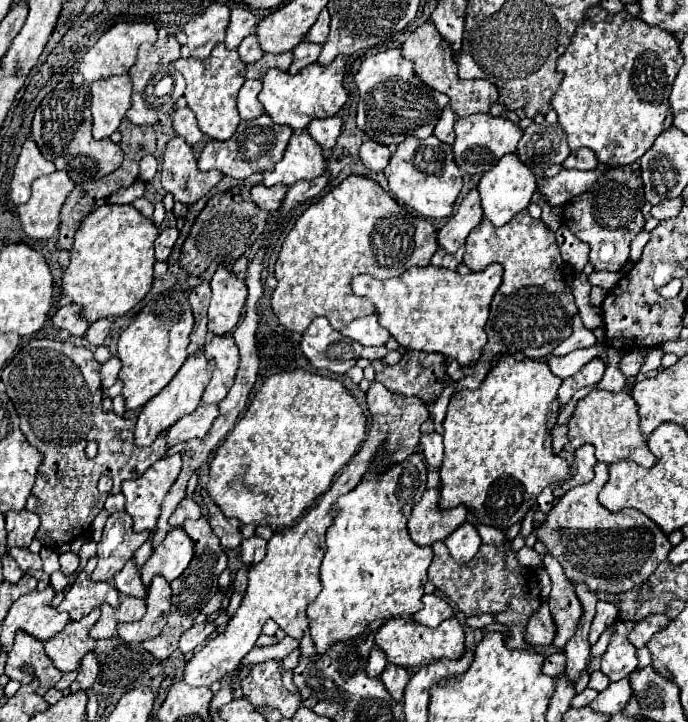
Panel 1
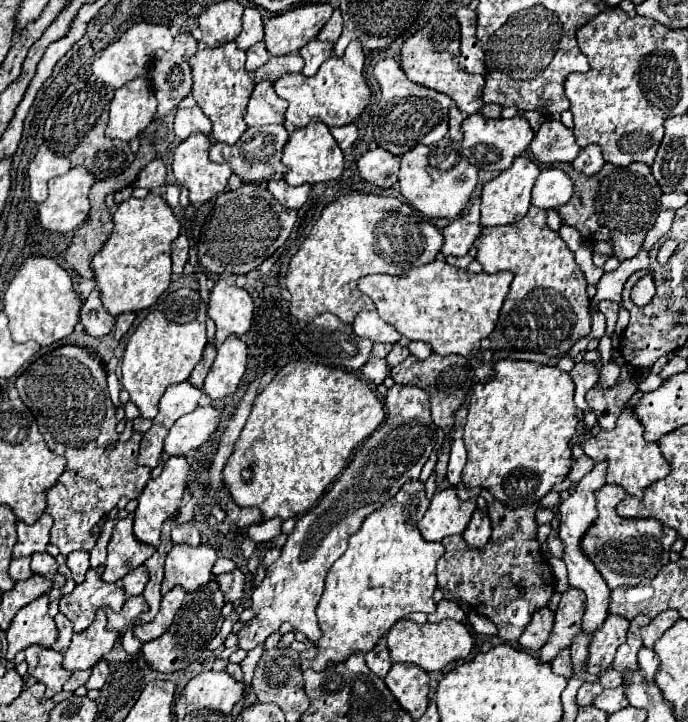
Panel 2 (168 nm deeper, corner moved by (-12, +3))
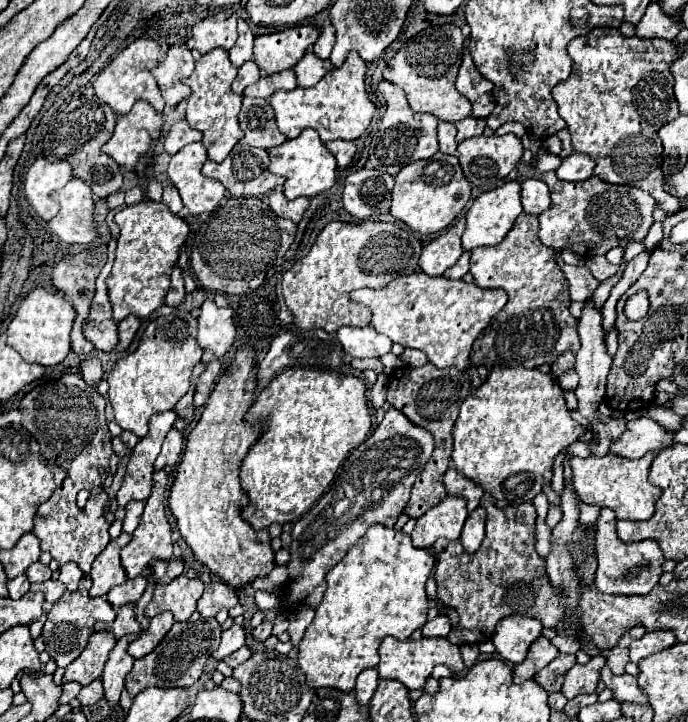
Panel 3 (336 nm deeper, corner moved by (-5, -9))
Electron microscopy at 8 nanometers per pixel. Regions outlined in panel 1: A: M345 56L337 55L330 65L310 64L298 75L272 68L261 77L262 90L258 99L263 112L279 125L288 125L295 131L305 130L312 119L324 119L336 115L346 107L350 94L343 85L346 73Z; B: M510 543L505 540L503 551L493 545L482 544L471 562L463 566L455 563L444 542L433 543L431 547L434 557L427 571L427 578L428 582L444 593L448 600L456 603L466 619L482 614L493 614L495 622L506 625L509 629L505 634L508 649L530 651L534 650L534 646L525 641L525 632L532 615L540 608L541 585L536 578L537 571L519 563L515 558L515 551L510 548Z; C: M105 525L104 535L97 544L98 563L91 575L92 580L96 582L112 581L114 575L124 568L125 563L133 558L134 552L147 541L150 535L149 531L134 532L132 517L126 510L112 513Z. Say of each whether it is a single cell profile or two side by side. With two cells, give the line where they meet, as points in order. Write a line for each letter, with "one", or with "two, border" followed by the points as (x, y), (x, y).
A: one
B: one
C: one

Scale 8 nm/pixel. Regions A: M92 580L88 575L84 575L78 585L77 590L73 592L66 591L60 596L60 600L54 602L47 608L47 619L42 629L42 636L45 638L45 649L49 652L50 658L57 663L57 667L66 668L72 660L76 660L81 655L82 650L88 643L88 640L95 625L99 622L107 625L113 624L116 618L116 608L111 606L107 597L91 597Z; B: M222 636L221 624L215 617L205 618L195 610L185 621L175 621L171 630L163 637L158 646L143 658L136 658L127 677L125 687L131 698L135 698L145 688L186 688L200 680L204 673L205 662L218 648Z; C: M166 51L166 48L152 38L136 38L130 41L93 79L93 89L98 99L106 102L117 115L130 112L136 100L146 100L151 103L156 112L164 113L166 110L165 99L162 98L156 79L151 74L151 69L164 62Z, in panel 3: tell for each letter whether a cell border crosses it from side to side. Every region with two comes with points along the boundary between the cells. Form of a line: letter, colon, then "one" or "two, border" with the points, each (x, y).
A: one
B: one
C: one

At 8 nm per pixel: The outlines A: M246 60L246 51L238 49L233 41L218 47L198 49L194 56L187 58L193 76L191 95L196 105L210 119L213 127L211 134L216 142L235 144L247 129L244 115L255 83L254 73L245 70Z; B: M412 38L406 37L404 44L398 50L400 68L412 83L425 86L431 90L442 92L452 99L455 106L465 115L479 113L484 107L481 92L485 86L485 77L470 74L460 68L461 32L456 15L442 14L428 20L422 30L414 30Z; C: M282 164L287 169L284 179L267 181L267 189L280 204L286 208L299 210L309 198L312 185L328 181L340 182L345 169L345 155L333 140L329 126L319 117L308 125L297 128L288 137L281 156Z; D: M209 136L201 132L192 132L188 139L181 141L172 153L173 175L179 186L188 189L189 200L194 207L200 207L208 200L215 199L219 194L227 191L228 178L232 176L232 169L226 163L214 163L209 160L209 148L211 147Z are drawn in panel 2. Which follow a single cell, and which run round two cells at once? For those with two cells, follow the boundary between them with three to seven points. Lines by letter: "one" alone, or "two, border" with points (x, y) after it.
A: one
B: one
C: two, border (284, 178), (289, 185), (295, 186), (303, 183), (311, 185)
D: one

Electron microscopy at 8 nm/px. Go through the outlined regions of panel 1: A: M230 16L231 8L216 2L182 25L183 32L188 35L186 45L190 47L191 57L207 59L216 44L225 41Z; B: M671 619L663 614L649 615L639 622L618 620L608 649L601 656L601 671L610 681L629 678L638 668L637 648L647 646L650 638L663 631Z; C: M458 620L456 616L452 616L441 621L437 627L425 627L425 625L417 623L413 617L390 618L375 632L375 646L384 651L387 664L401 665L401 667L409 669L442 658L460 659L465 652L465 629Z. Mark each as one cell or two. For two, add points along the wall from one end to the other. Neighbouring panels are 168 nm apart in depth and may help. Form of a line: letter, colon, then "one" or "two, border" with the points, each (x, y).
A: one
B: two, border (635, 622), (627, 638), (636, 648)
C: one

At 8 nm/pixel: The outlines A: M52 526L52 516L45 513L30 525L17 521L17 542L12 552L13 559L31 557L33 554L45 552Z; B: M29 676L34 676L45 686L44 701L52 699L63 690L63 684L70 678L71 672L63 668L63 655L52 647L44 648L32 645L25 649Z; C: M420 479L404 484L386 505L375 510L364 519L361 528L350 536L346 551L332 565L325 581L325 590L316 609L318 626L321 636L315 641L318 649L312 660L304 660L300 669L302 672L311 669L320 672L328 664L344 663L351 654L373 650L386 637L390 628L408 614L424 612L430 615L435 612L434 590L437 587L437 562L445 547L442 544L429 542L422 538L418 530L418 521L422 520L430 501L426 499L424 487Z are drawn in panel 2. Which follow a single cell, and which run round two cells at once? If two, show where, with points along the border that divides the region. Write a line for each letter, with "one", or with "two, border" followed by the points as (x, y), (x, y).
A: one
B: one
C: one

